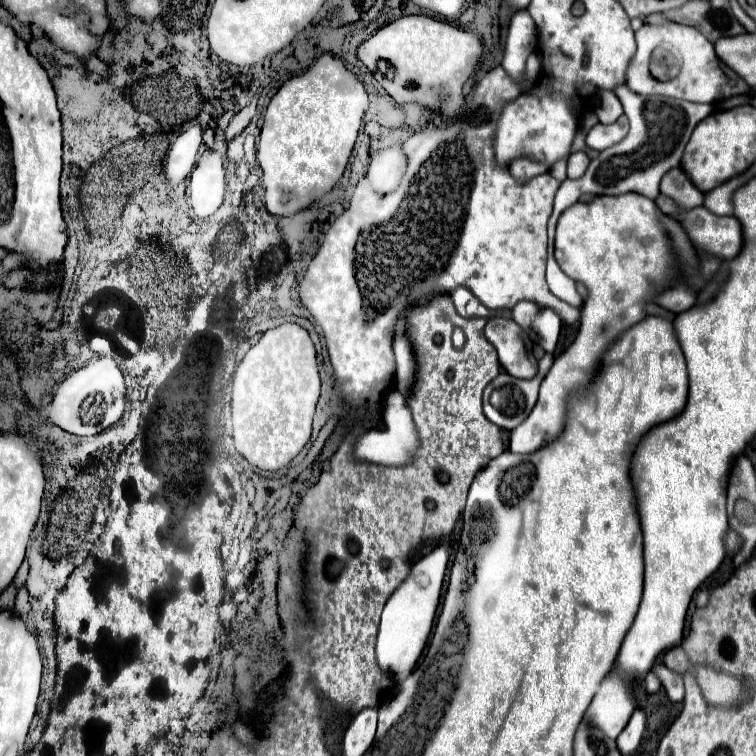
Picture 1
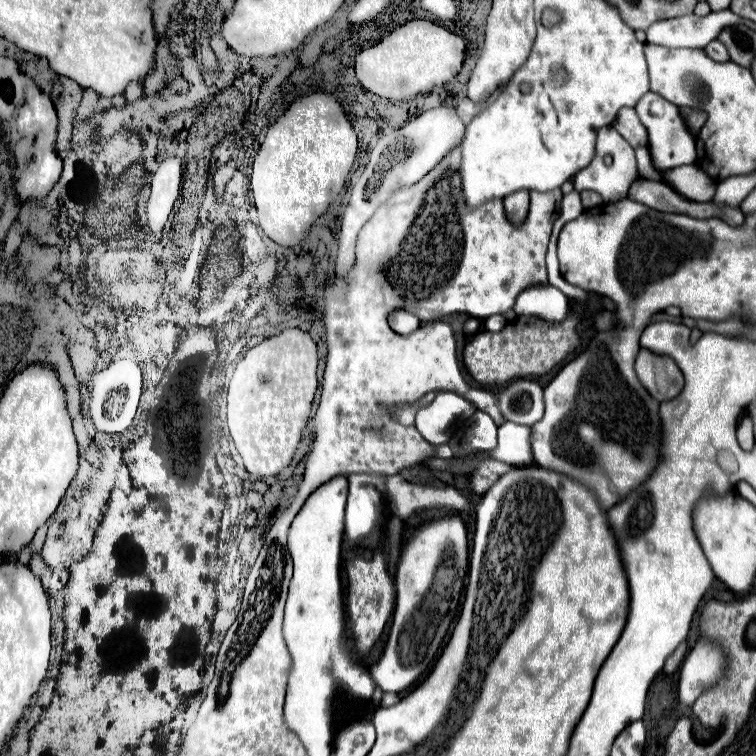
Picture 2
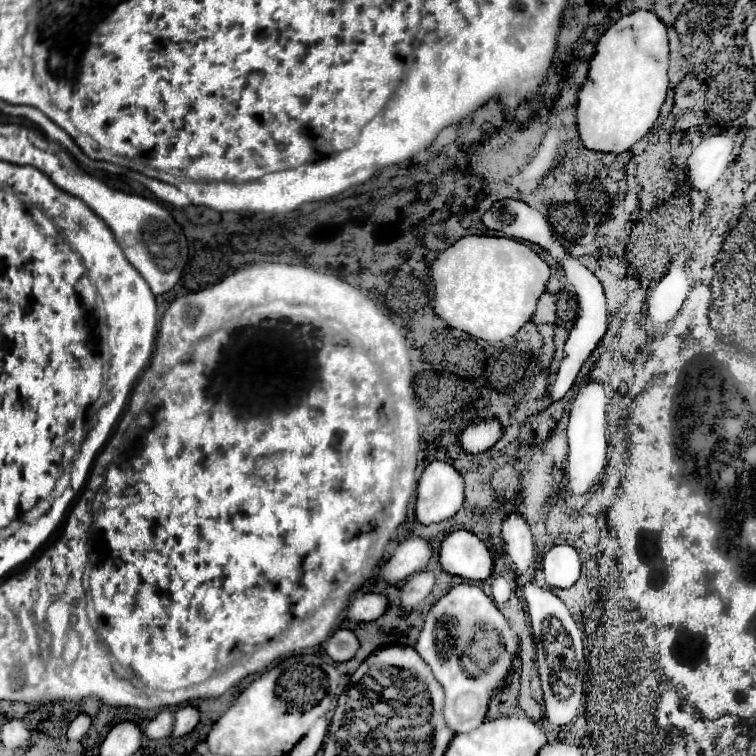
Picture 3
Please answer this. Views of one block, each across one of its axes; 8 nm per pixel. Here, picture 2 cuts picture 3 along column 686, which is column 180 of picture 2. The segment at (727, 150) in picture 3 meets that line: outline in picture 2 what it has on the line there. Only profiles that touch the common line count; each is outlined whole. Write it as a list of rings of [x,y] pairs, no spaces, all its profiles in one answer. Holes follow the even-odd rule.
[[[178,156],[160,162],[152,176],[152,194],[148,200],[148,230],[160,232],[168,220],[168,214],[180,194],[182,184],[182,160]]]

